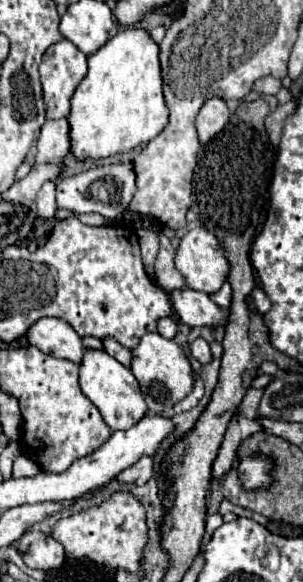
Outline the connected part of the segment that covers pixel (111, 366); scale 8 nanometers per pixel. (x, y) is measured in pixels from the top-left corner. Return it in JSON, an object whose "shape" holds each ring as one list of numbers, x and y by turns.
{"shape":[[95,349,85,351,85,357,79,365,79,383,81,383,81,391,85,393,85,397,99,409,103,421,113,431,133,427,149,411,149,407,141,395,139,383,137,383,135,375,131,373,131,369,123,367,119,361,115,361,105,351,95,351]]}

